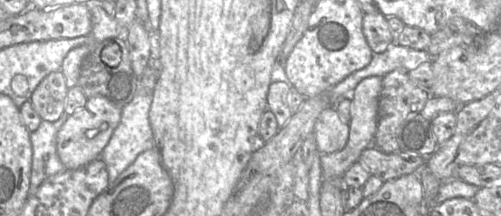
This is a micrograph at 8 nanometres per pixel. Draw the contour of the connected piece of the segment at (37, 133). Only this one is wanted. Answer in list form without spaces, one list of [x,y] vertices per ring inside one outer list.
[[[63,114],[56,121],[42,120],[39,127],[30,133],[33,153],[29,196],[35,194],[39,185],[46,178],[65,170],[65,166],[57,154],[56,138],[67,117],[67,114]]]

